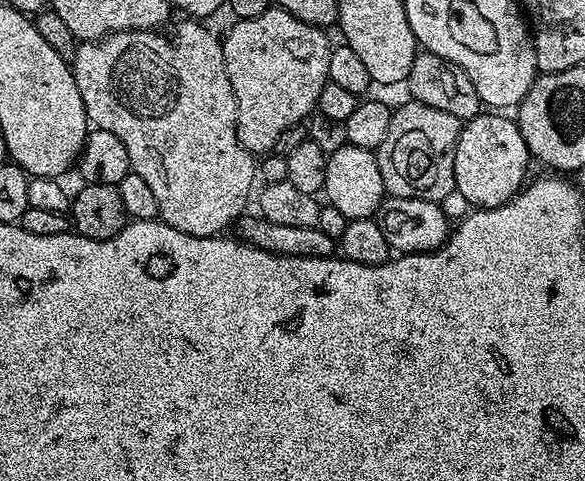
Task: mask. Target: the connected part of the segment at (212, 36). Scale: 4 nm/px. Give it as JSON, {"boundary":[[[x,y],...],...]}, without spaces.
{"boundary":[[[194,18],[183,19],[178,28],[178,40],[170,41],[161,36],[158,30],[149,32],[112,32],[98,40],[83,40],[75,47],[72,55],[72,71],[76,78],[76,90],[80,90],[80,98],[84,102],[86,119],[94,128],[108,130],[108,134],[116,134],[120,142],[128,150],[130,167],[140,174],[144,182],[148,182],[152,195],[156,198],[158,215],[162,223],[193,236],[217,236],[225,233],[226,227],[233,225],[247,211],[246,199],[250,196],[250,187],[256,181],[255,157],[238,140],[238,111],[236,110],[236,94],[232,94],[232,82],[228,82],[228,70],[224,66],[224,50],[222,40],[214,32],[205,28],[205,23]]]}

